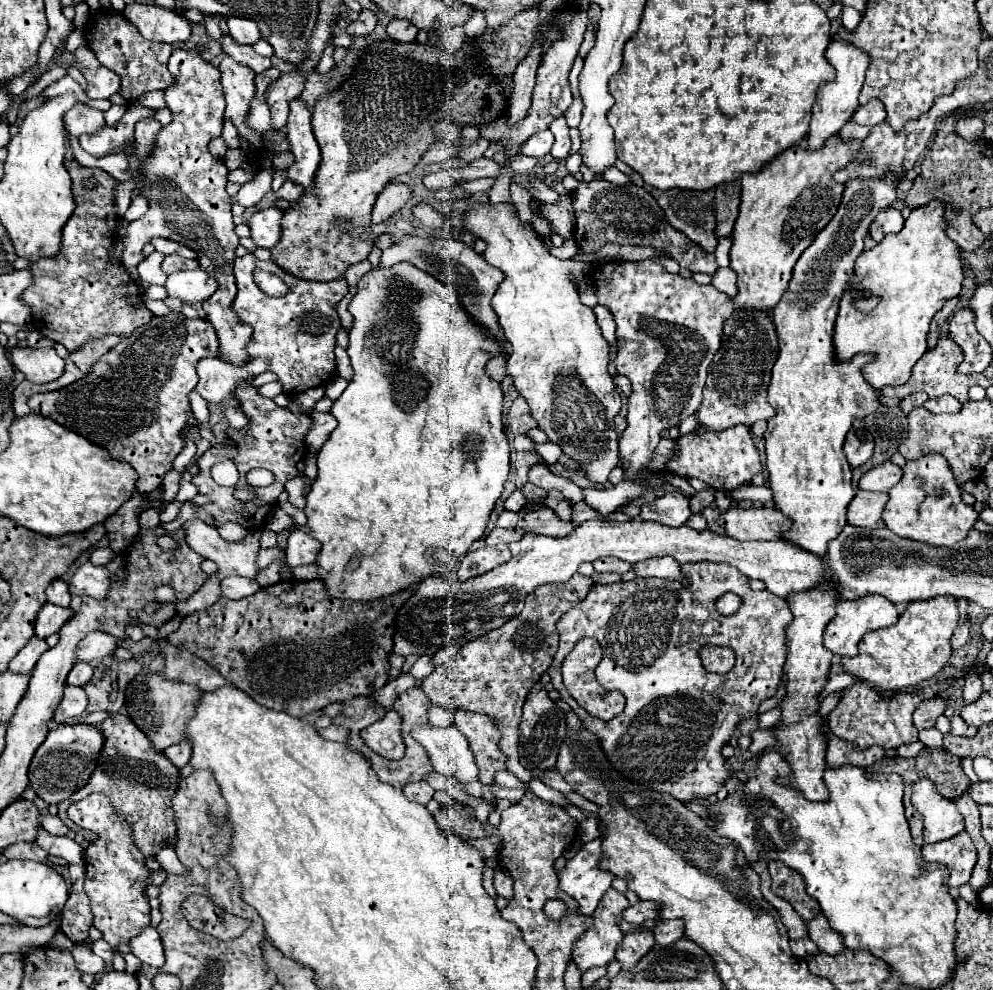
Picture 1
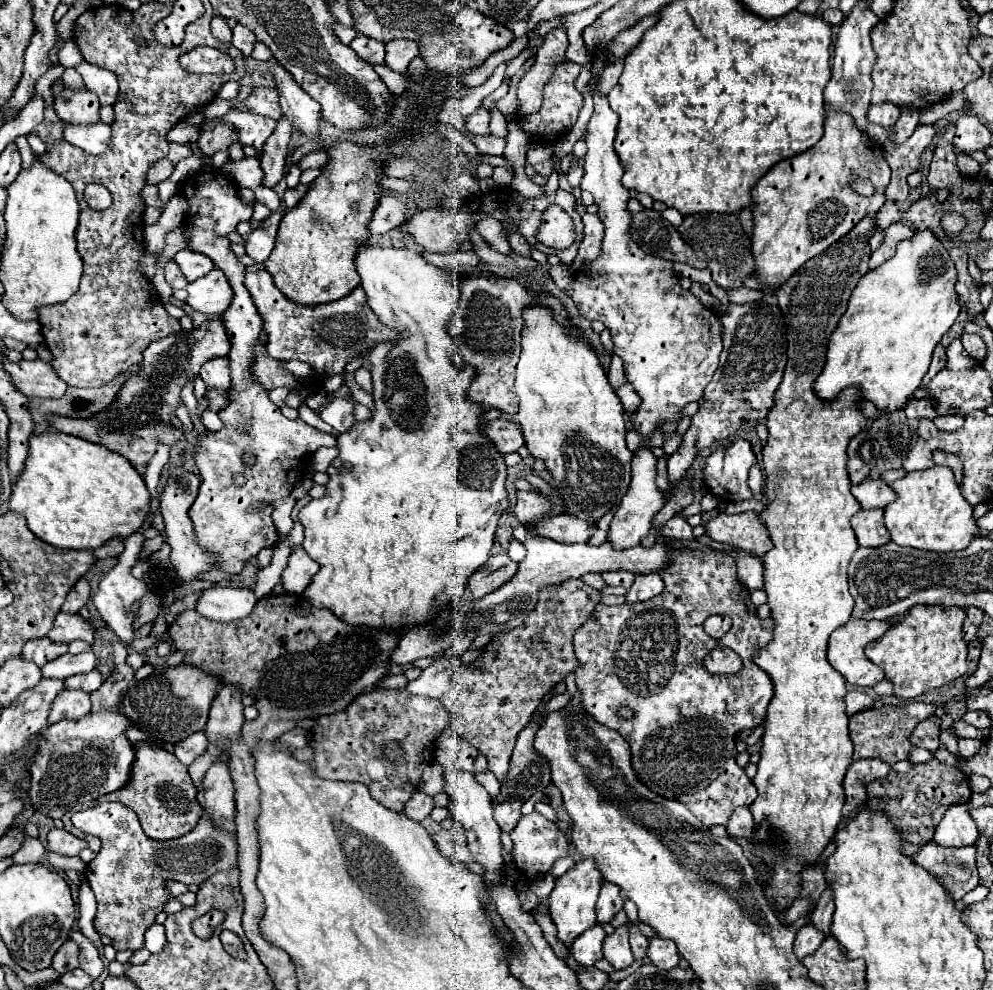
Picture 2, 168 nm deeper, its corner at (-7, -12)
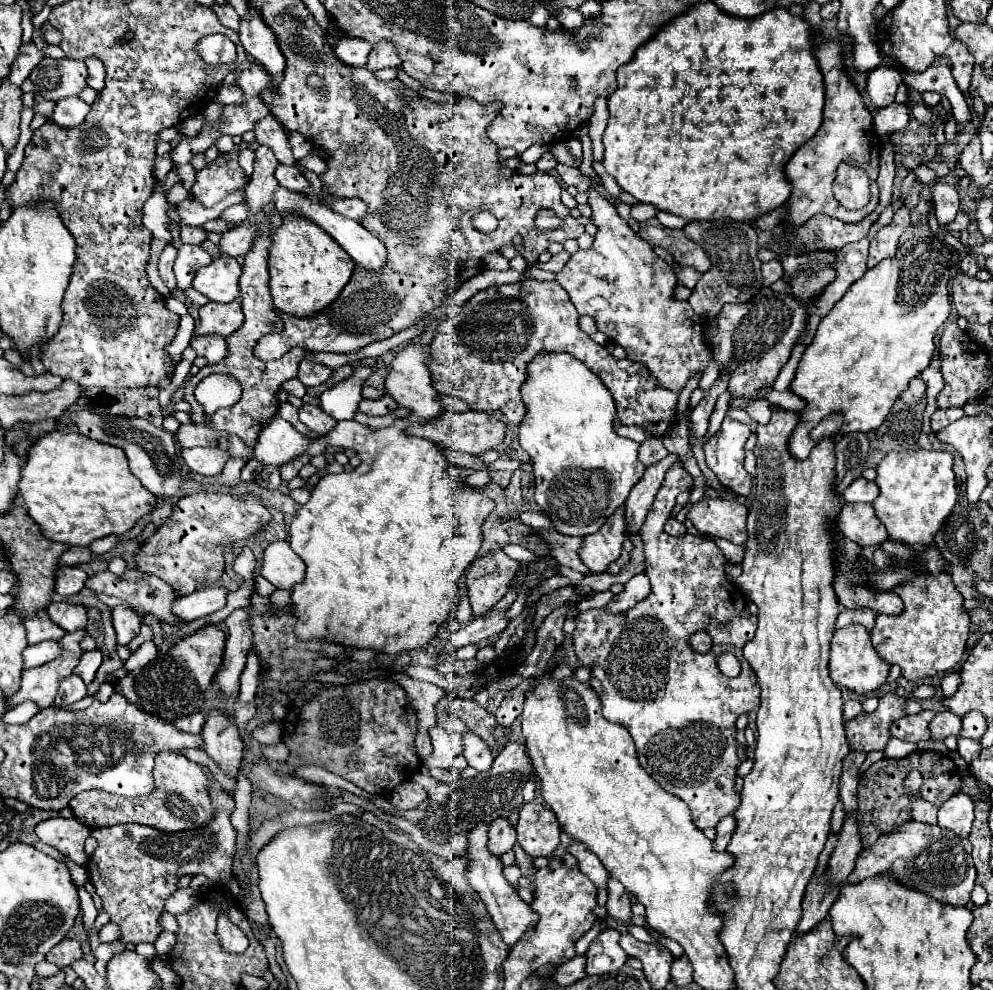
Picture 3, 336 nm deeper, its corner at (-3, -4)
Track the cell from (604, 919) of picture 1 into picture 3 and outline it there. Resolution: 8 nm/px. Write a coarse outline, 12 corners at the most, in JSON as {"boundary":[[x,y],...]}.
{"boundary":[[579,842],[569,852],[581,872],[597,886],[597,904],[607,902],[607,870]]}

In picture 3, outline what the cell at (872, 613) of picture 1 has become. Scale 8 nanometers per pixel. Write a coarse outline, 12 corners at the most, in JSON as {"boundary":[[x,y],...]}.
{"boundary":[[863,624],[835,630],[831,680],[857,694],[885,684],[889,666]]}

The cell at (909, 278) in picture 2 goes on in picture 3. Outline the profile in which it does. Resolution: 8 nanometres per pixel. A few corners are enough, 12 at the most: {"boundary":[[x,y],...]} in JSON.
{"boundary":[[911,236],[819,322],[789,450],[881,426],[951,316],[951,254]]}

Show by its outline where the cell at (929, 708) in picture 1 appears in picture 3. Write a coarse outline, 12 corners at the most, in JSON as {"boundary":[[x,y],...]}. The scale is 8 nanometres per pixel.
{"boundary":[[923,710],[891,724],[891,736],[905,742],[929,740],[935,712]]}

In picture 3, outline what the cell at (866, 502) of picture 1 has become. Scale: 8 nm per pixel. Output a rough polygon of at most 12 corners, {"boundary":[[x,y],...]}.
{"boundary":[[847,504],[839,530],[859,546],[887,536],[873,504]]}

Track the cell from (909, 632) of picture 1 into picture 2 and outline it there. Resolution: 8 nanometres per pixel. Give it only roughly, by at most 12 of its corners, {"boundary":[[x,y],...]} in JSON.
{"boundary":[[916,604],[865,648],[905,700],[967,672],[963,608]]}

